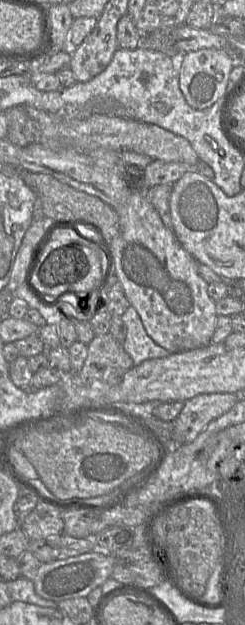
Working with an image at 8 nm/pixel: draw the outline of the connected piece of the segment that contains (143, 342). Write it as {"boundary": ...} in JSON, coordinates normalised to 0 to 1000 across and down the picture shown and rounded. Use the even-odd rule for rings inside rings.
{"boundary":[[[539,488],[494,504],[494,509],[514,522],[502,557],[539,573],[547,586],[600,574],[665,573],[702,566],[633,549],[600,534],[567,502]]]}

